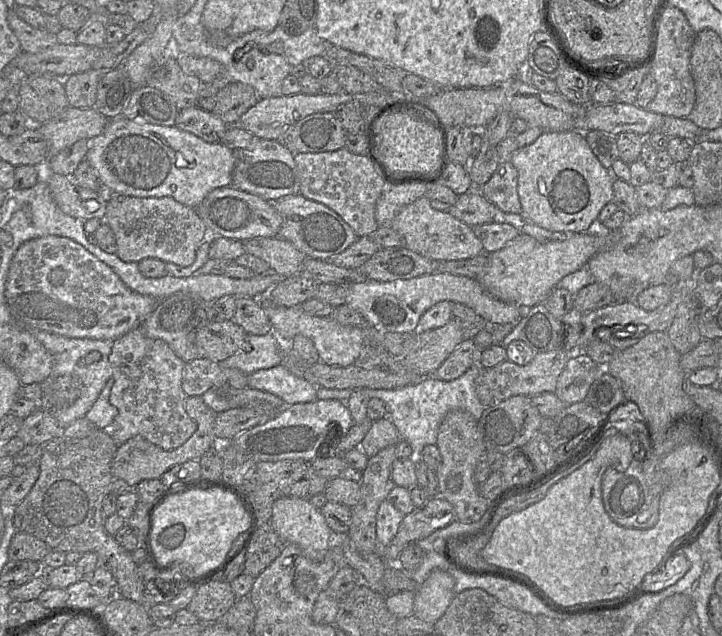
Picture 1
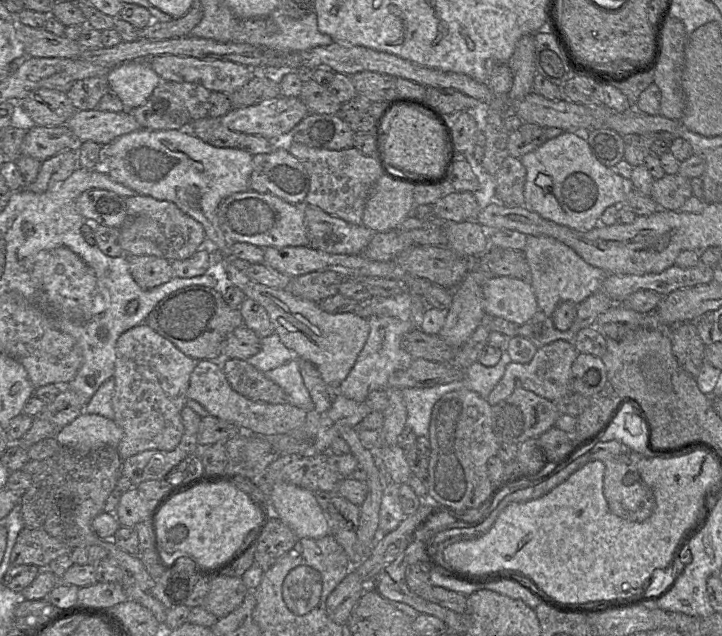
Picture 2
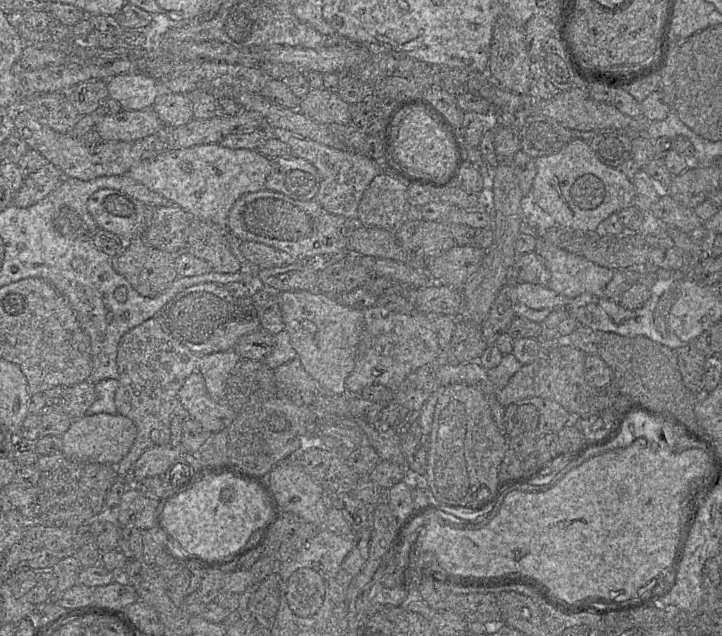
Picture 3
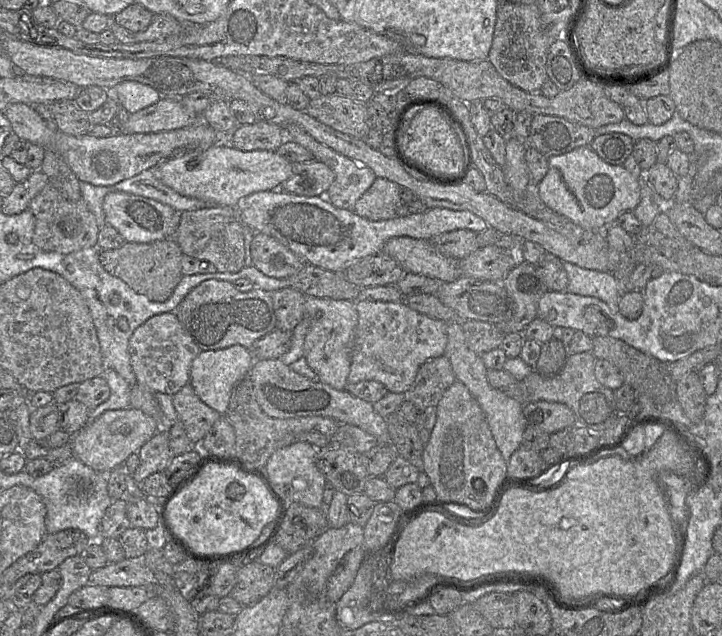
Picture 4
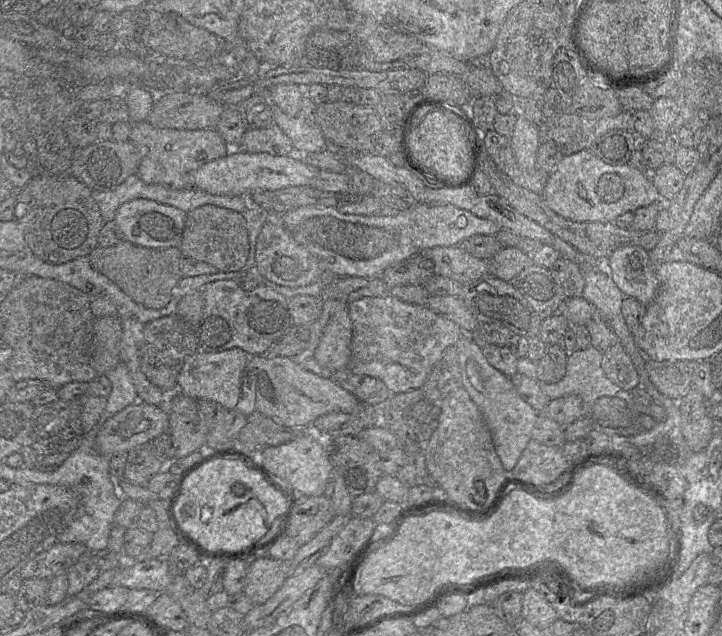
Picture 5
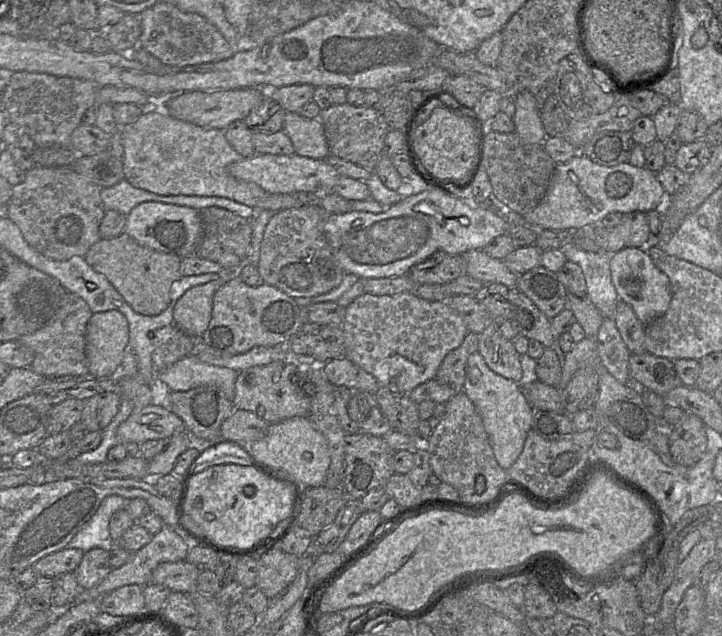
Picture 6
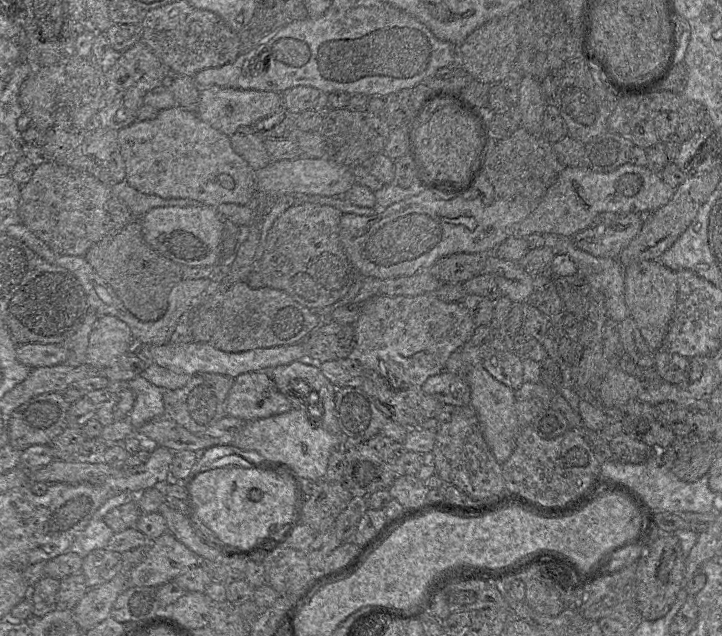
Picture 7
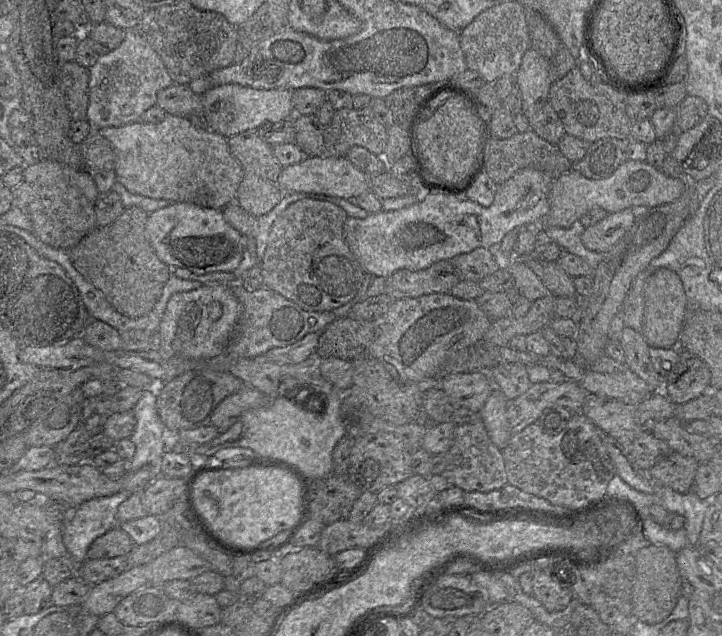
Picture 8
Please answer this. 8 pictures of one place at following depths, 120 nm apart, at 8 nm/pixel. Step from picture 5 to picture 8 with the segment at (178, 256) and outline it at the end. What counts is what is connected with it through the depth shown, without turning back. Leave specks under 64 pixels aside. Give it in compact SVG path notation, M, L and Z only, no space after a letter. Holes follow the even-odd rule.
M140 207L127 208L124 214L107 228L96 228L76 251L76 261L83 275L101 290L120 313L143 317L154 309L174 269L165 263L147 239L146 223L150 213Z

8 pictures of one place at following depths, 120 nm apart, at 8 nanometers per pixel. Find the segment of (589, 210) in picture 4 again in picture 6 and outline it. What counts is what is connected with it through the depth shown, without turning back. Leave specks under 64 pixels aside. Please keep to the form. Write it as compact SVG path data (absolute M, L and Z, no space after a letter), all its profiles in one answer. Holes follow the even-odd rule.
M582 153L570 160L557 163L546 193L539 205L523 215L526 224L537 229L556 231L576 230L598 225L611 212L649 212L662 209L666 192L657 173L629 162L616 166L603 166L593 162Z

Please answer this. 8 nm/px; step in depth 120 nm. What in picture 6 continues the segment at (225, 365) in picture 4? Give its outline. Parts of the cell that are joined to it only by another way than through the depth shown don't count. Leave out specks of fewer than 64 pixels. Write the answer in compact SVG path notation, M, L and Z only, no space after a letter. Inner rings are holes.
M188 355L170 366L157 379L167 384L171 391L185 392L202 385L213 385L233 400L238 373L230 368L202 362L194 355Z

